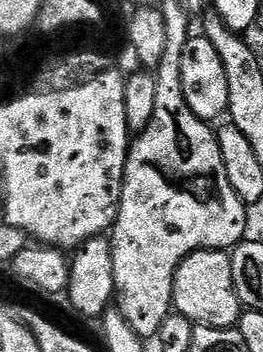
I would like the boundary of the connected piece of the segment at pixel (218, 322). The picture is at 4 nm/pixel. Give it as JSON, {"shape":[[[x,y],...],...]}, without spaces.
{"shape":[[[205,248],[201,252],[189,254],[181,262],[181,266],[175,275],[173,282],[173,308],[180,312],[185,318],[189,318],[192,324],[205,328],[235,328],[238,325],[239,317],[245,309],[237,298],[237,290],[233,286],[233,266],[230,255],[226,251]]]}

